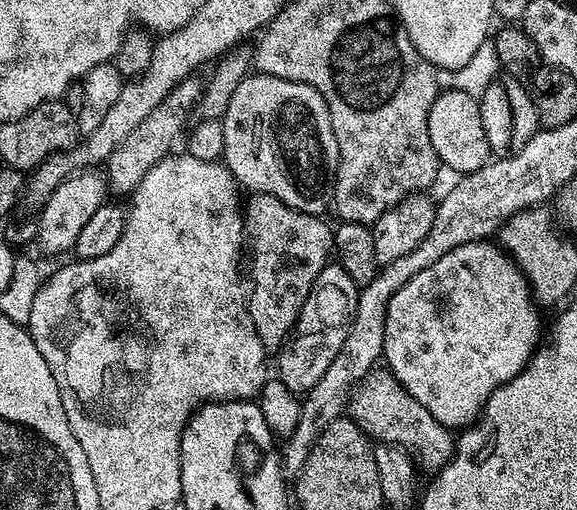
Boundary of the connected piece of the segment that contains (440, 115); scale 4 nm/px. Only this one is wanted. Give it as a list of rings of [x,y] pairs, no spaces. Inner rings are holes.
[[[459,90],[438,91],[427,118],[427,130],[431,134],[431,146],[435,146],[438,161],[451,170],[468,174],[479,170],[491,159],[478,97]]]

